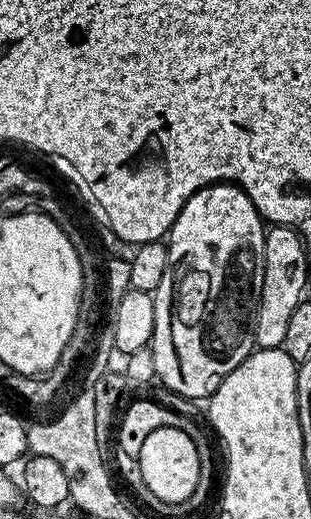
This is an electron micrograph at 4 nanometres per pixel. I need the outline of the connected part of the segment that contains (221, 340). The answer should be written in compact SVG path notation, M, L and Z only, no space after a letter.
M219 182L216 186L204 186L202 190L197 190L189 197L187 204L179 212L175 224L170 228L167 235L167 245L169 255L167 256L167 272L163 272L163 280L159 280L159 288L152 293L153 303L158 308L155 316L155 328L153 329L153 340L151 351L154 358L154 368L157 374L156 379L163 382L164 386L171 391L191 400L202 400L212 397L218 390L219 384L243 360L248 358L255 349L257 337L255 336L255 324L257 323L257 309L261 303L261 293L263 292L263 244L265 243L265 232L267 226L261 214L255 208L255 204L236 184Z

